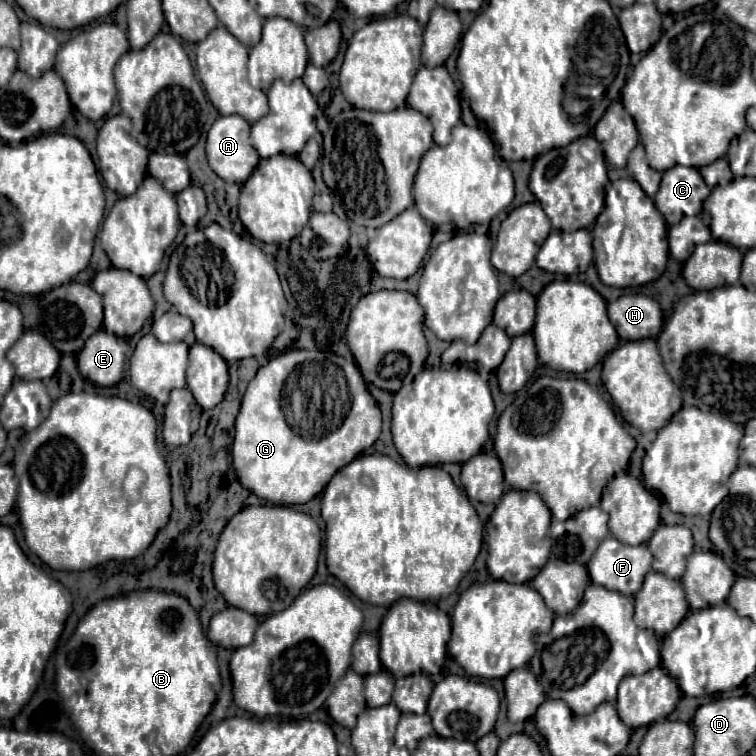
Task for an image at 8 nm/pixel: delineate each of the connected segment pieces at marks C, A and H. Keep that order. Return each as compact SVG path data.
M676 165L664 171L654 203L666 223L676 225L684 215L698 215L708 195L710 189L696 167Z
M240 115L218 117L214 121L214 125L212 125L212 129L208 131L206 157L208 157L208 163L210 163L212 171L220 179L224 179L226 183L242 185L248 179L248 175L254 171L258 161L260 161L256 149L250 145L250 123L244 121Z
M622 295L608 305L608 317L622 341L658 337L664 325L660 305L646 295Z

